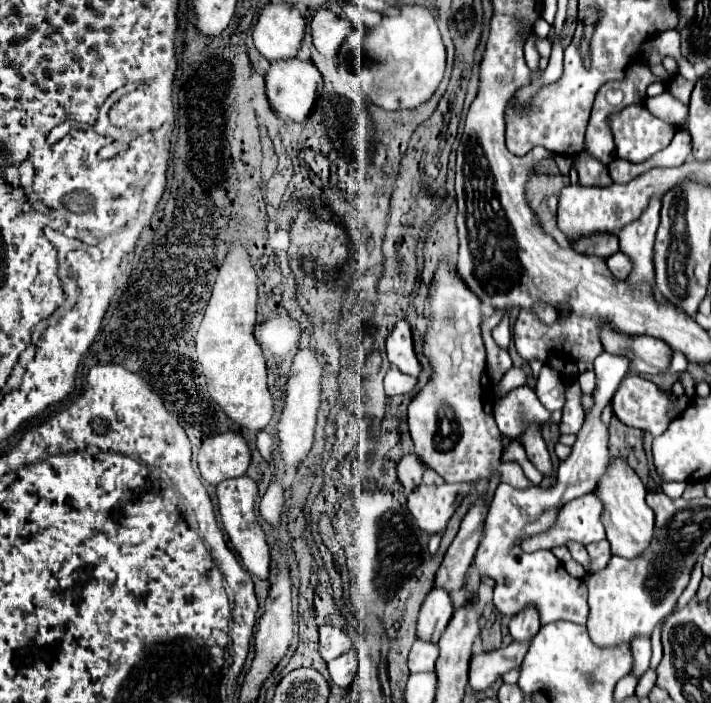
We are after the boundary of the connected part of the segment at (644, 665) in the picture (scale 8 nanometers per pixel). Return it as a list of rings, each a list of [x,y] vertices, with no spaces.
[[[634,641],[632,643],[632,659],[634,659],[634,665],[632,665],[632,675],[634,677],[642,677],[646,671],[648,671],[648,663],[650,663],[650,641]]]

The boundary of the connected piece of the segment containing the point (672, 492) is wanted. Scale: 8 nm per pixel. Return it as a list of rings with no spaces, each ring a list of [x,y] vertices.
[[[670,481],[670,483],[662,483],[664,485],[664,493],[668,495],[668,497],[672,497],[672,499],[678,499],[682,493],[684,493],[684,489],[686,489],[686,481]]]

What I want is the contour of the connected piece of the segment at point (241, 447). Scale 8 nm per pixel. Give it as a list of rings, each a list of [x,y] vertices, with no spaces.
[[[222,433],[208,437],[198,451],[198,469],[200,475],[218,485],[224,479],[240,477],[246,473],[250,463],[250,449],[242,435],[238,433]]]

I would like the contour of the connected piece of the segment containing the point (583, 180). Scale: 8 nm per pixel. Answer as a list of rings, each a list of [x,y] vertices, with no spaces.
[[[582,151],[576,157],[574,167],[578,171],[580,185],[586,185],[586,187],[610,187],[612,185],[612,179],[608,177],[606,165],[602,165],[594,157],[588,157],[586,151]]]

